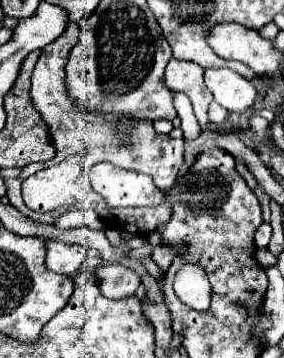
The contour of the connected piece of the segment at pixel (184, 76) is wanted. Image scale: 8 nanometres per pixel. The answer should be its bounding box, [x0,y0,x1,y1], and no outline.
[165,58,213,130]

